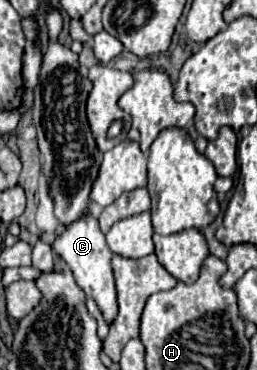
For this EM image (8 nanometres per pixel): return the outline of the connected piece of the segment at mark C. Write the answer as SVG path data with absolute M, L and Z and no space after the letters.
M90 213L84 215L82 219L72 223L70 227L66 227L62 235L58 235L52 249L66 261L66 265L74 273L76 285L86 293L86 297L92 297L96 301L96 305L100 307L100 311L104 315L104 321L110 325L118 315L116 287L114 287L114 275L112 275L112 265L110 265L110 259L114 253L106 245L104 233L98 227L98 219Z

